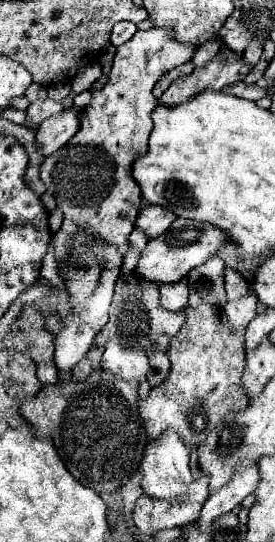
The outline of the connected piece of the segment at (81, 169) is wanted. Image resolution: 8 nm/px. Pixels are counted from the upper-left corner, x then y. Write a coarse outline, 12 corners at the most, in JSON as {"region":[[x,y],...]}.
{"region":[[135,32],[41,180],[65,214],[53,246],[71,302],[103,262],[69,260],[79,228],[125,256],[141,206],[161,74],[197,46]]}

